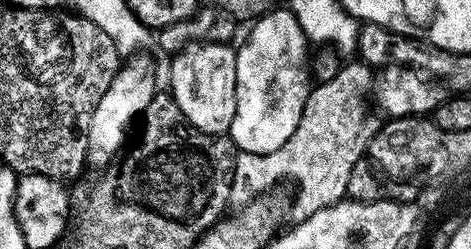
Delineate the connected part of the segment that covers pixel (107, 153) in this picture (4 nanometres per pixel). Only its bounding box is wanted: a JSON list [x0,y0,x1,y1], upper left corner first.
[87,58,157,170]

